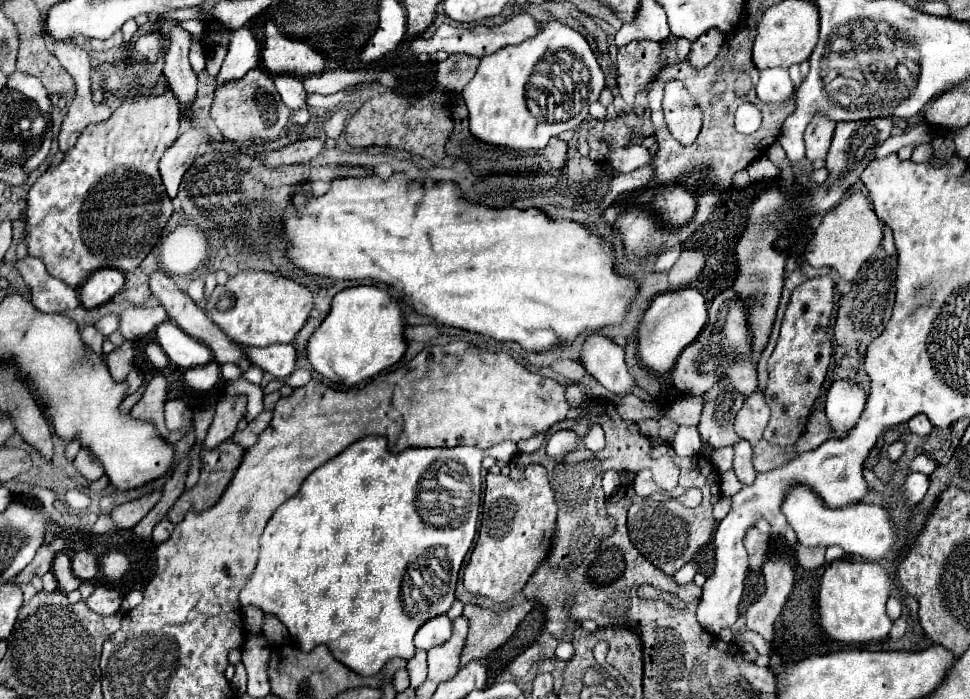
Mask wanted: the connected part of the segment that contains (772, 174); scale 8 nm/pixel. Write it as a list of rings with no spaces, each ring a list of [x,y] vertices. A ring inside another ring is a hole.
[[[760,156],[758,162],[752,162],[752,164],[748,166],[748,174],[750,174],[750,180],[752,180],[752,182],[762,182],[762,180],[778,178],[780,170],[768,160],[768,156]]]

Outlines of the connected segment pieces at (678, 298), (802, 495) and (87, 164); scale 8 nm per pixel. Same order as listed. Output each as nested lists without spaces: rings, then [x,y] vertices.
[[[680,288],[654,298],[638,326],[638,358],[644,368],[656,376],[668,376],[680,352],[696,340],[706,324],[706,302],[696,288]]]
[[[792,484],[782,502],[782,514],[794,528],[802,546],[832,546],[838,544],[846,554],[858,554],[866,560],[880,560],[896,544],[896,530],[888,510],[874,504],[848,504],[844,508],[828,508],[826,502],[808,486]]]
[[[172,92],[156,98],[136,98],[120,104],[112,116],[100,124],[90,124],[80,134],[74,148],[56,168],[48,168],[28,192],[26,210],[26,244],[28,254],[40,258],[54,278],[72,288],[80,288],[86,278],[102,268],[116,268],[124,274],[134,272],[158,242],[168,218],[172,216],[172,200],[164,190],[158,162],[176,142],[180,124],[180,106]]]

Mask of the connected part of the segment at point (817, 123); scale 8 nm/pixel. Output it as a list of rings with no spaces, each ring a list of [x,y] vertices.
[[[814,116],[814,120],[806,126],[804,142],[806,142],[806,158],[808,160],[824,160],[834,136],[836,122],[830,122],[824,116]]]

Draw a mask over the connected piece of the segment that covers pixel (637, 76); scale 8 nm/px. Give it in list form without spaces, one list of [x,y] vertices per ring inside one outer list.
[[[630,42],[618,50],[618,90],[620,96],[632,106],[634,96],[648,90],[654,76],[658,76],[660,42]]]

